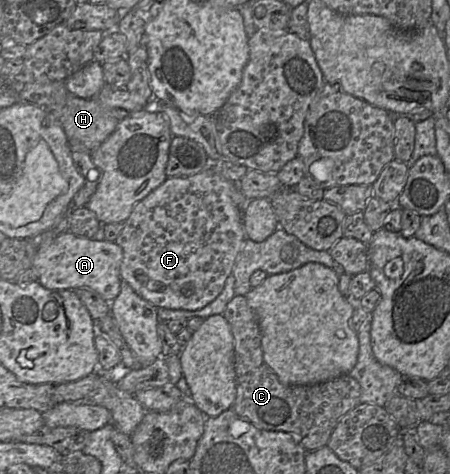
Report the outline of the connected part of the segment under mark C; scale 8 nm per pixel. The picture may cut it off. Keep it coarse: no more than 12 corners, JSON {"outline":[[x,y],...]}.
{"outline":[[246,297],[222,315],[234,338],[230,409],[258,429],[326,446],[361,404],[343,375],[285,385],[264,361]]}

